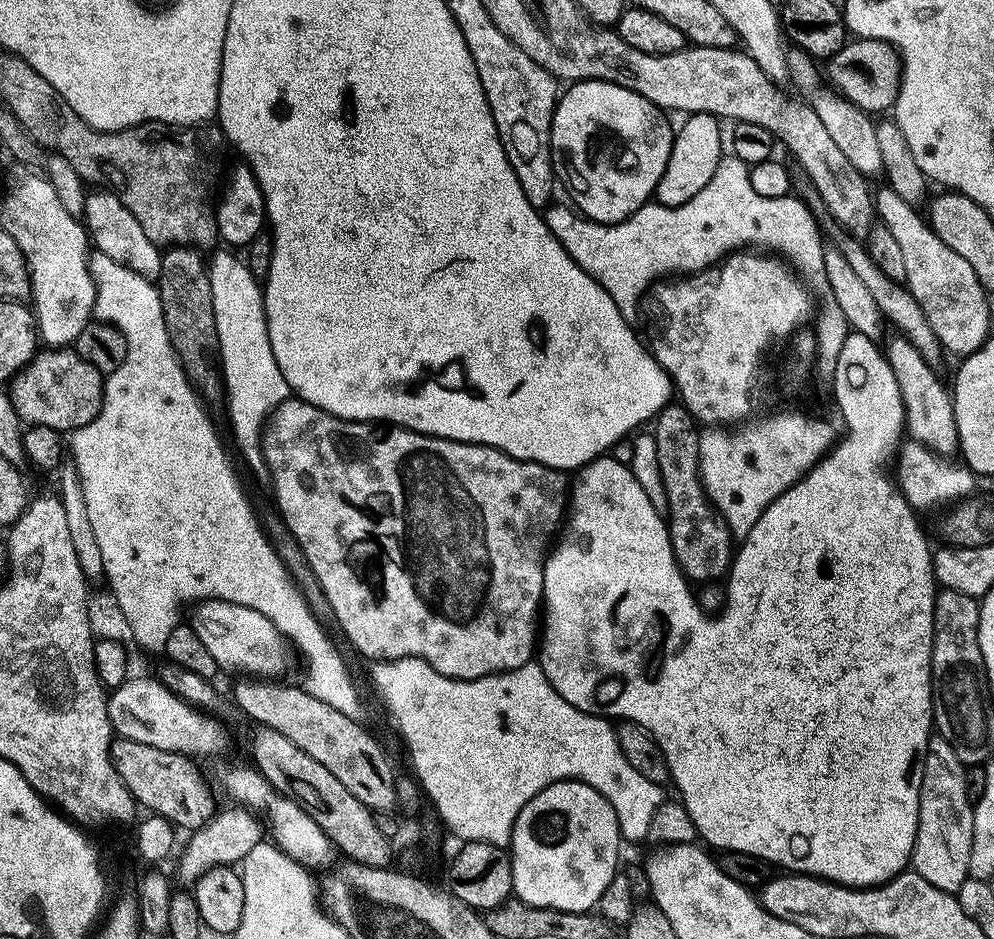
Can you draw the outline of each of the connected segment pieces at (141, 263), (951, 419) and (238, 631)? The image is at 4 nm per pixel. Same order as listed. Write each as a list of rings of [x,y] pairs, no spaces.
[[[96,190],[87,197],[85,202],[84,220],[91,243],[95,251],[142,274],[151,280],[159,279],[164,271],[163,253],[150,238],[146,238],[146,230],[142,230],[142,222],[122,206],[117,196],[103,190]]]
[[[898,334],[892,339],[887,348],[886,355],[894,376],[898,379],[899,389],[902,390],[903,402],[907,407],[906,432],[915,443],[924,444],[937,456],[952,458],[960,451],[960,438],[956,425],[955,401],[948,392],[935,367],[929,365],[917,348],[904,336]]]
[[[206,600],[197,608],[200,609],[193,614],[190,627],[202,638],[221,670],[249,672],[247,675],[252,678],[280,678],[288,664],[290,645],[270,618],[225,600]]]

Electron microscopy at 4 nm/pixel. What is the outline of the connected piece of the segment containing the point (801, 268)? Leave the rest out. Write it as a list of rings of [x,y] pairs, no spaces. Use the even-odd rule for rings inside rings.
[[[726,158],[718,166],[718,174],[714,174],[714,182],[710,182],[710,186],[702,190],[702,194],[698,194],[694,202],[686,202],[686,206],[681,208],[668,208],[659,202],[649,202],[639,208],[629,220],[624,220],[620,224],[607,225],[586,220],[571,207],[568,209],[552,206],[547,209],[546,219],[554,238],[562,242],[562,246],[568,251],[570,258],[574,258],[576,265],[607,290],[610,298],[614,298],[620,313],[629,322],[636,322],[640,316],[640,299],[644,295],[645,297],[649,295],[648,284],[655,285],[661,278],[668,278],[673,274],[706,272],[737,250],[771,250],[791,261],[801,277],[819,295],[821,292],[826,298],[831,297],[832,288],[827,280],[824,261],[826,245],[820,238],[820,228],[816,225],[807,206],[796,199],[795,195],[777,200],[761,198],[754,191],[754,186],[750,186],[749,165],[735,158]]]

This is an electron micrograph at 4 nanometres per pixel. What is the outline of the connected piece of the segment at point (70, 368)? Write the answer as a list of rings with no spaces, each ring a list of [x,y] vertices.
[[[40,350],[11,381],[10,395],[25,425],[46,426],[61,434],[75,434],[102,414],[105,383],[105,376],[75,350]]]

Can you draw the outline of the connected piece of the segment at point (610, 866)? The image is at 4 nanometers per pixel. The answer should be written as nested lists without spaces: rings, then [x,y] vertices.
[[[563,780],[542,790],[524,807],[512,831],[515,899],[559,912],[591,913],[618,874],[620,844],[618,814],[594,786]]]

